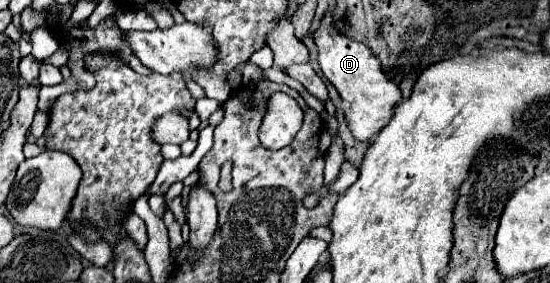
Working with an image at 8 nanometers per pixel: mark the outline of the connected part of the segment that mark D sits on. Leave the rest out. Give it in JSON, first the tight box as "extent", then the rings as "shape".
{"extent":[313,16,401,140],"shape":[[[331,16],[321,18],[321,26],[315,30],[313,40],[319,48],[319,66],[325,78],[337,88],[341,98],[351,104],[345,108],[345,116],[349,120],[353,136],[357,140],[371,140],[391,120],[391,108],[401,98],[399,88],[391,80],[387,80],[387,76],[383,76],[379,60],[369,52],[365,44],[359,44],[349,36],[335,32]]]}

